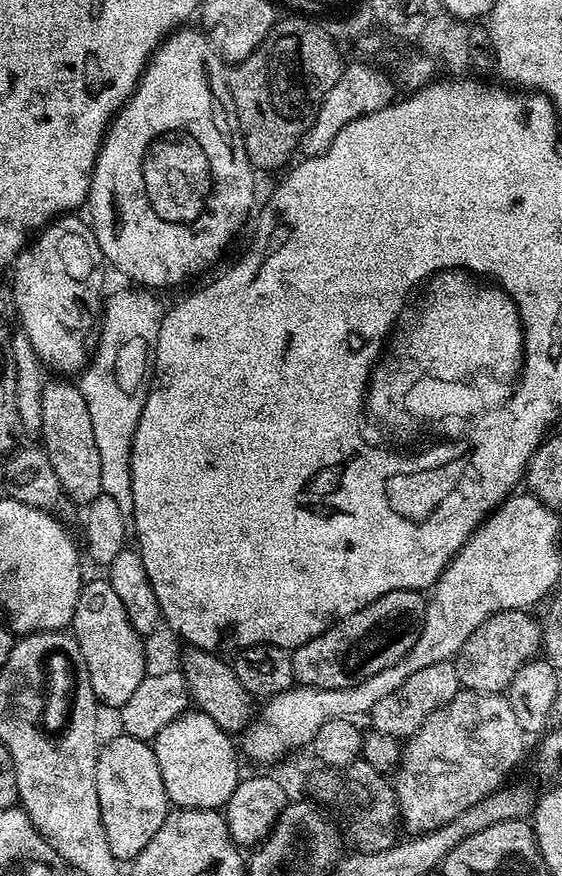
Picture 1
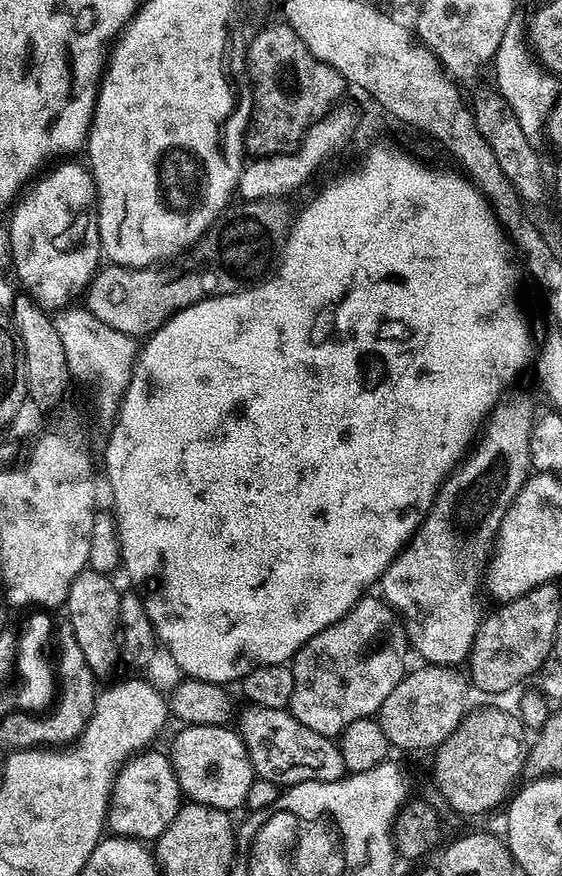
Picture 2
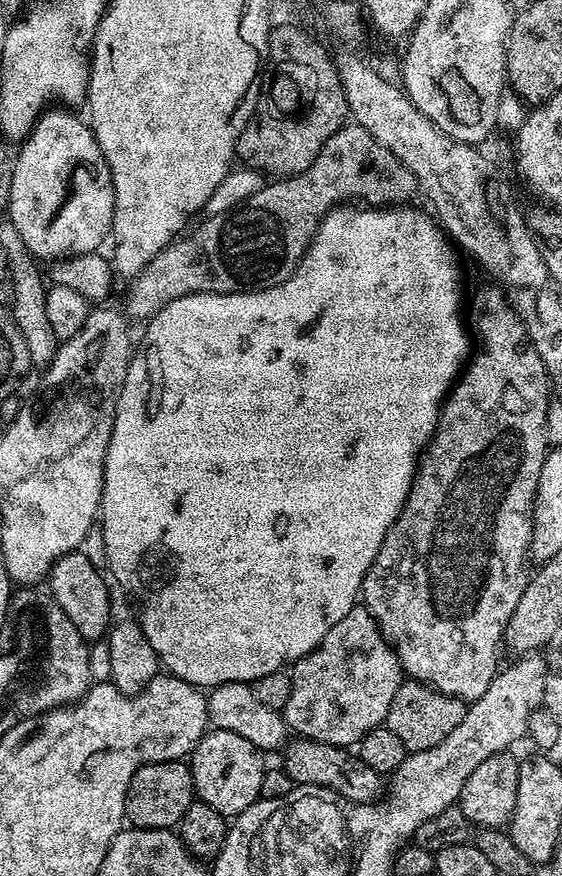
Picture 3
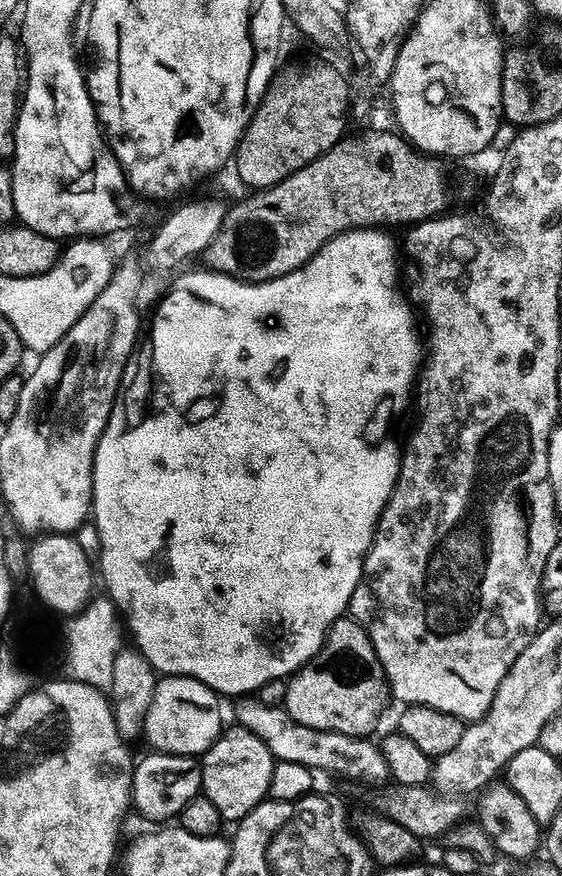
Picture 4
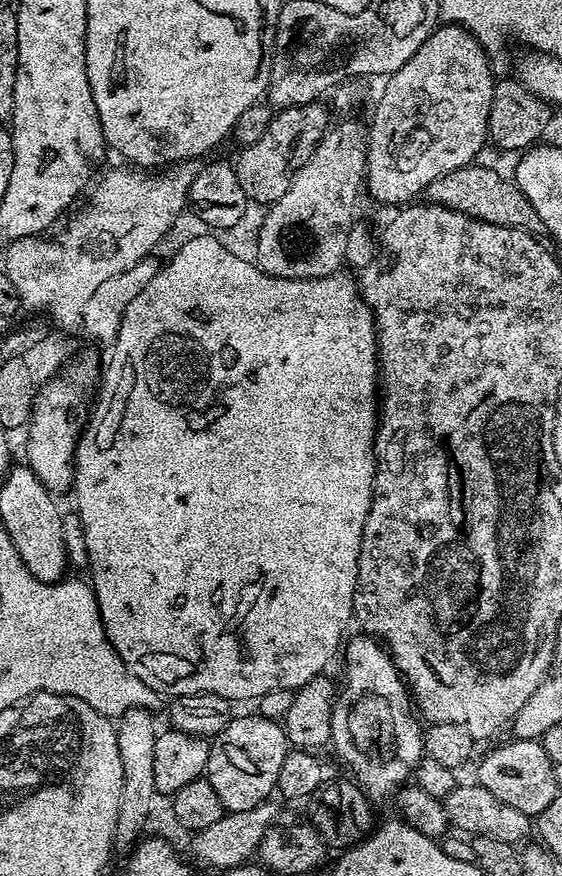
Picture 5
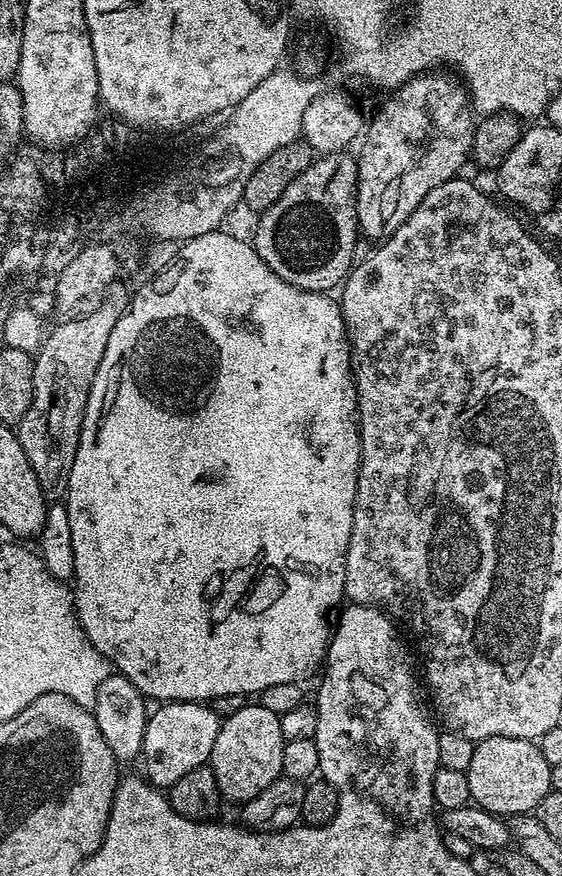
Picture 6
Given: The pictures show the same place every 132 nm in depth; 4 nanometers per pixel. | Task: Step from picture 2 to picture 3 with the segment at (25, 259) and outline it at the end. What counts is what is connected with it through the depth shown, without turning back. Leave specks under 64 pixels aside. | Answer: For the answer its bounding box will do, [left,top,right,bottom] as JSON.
[10,110,114,258]

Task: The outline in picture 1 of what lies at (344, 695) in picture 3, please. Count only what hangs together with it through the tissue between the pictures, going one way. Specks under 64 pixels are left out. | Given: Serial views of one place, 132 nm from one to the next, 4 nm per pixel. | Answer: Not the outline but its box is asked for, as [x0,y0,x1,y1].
[291,591,425,688]

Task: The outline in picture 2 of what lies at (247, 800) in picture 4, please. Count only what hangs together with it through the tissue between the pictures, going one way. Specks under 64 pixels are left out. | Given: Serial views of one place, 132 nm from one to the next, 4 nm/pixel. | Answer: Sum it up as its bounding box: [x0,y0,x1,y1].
[170,724,254,809]

